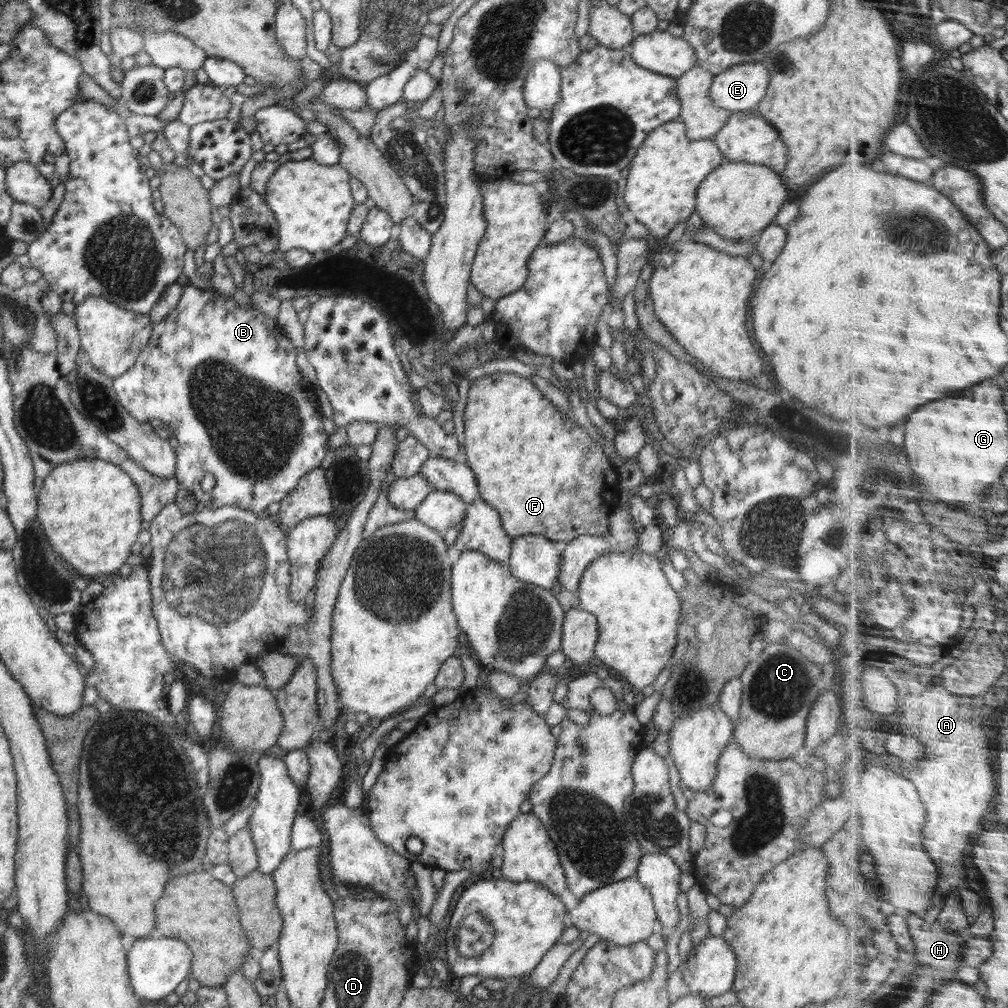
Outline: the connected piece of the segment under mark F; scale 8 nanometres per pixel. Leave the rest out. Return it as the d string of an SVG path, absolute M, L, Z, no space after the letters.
M497 372L484 375L482 378L475 380L474 384L471 384L468 390L468 399L466 400L466 408L464 408L464 434L465 453L462 459L474 471L475 479L479 486L479 498L498 511L498 515L500 515L500 519L502 519L502 529L506 531L506 535L512 538L524 535L539 535L560 545L565 545L581 535L608 535L608 516L610 516L610 511L618 509L618 468L610 463L610 460L606 457L602 449L602 444L598 445L592 441L590 435L588 435L572 417L558 410L554 404L535 387L535 384L530 378L516 374Z

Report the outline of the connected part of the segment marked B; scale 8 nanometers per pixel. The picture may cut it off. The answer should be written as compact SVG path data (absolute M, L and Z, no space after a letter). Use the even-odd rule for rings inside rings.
M188 282L183 287L177 307L166 316L165 320L154 325L148 344L140 352L136 364L130 367L128 372L113 379L113 389L119 403L136 420L150 422L150 420L158 418L158 420L173 428L172 435L178 440L178 446L175 447L177 460L175 479L178 481L178 487L191 492L196 500L204 502L208 509L230 505L257 514L265 511L272 502L280 502L297 485L302 476L320 467L320 463L326 456L328 434L326 434L322 425L323 414L319 411L315 387L306 381L298 371L296 355L297 349L294 343L283 334L276 319L268 318L255 306L240 307L233 297L220 295L213 287L211 289L198 289ZM206 474L212 474L216 479L213 490L210 490L210 492L204 492L200 487L200 481Z

